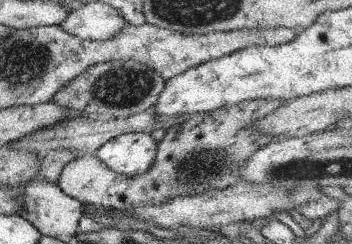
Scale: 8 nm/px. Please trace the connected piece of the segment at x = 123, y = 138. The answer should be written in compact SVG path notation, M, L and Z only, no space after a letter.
M128 133L111 138L94 154L109 169L133 177L145 173L154 162L157 141L148 133Z

